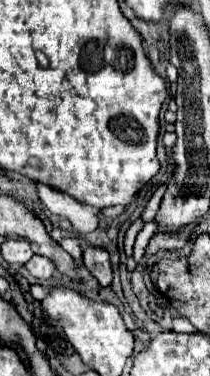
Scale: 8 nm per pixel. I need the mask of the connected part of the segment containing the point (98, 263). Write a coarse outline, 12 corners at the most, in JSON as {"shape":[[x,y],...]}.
{"shape":[[84,249],[84,267],[102,287],[112,283],[110,259],[104,249]]}

